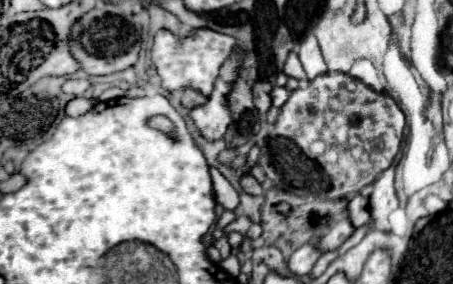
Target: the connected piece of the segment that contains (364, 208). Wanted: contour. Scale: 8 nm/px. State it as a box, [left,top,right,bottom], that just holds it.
[348,194,370,228]

